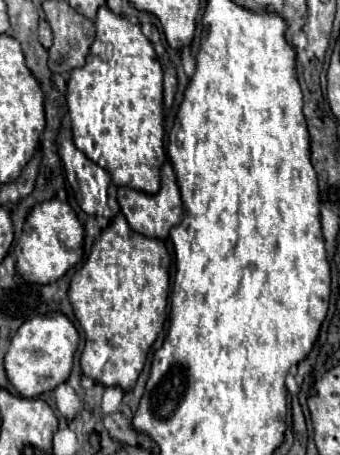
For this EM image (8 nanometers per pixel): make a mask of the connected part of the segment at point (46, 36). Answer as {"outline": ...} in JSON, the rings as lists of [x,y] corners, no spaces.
{"outline":[[[41,21],[39,23],[39,41],[41,41],[41,45],[45,49],[49,49],[51,43],[53,43],[53,33],[51,33],[51,27],[49,27],[47,21]]]}

